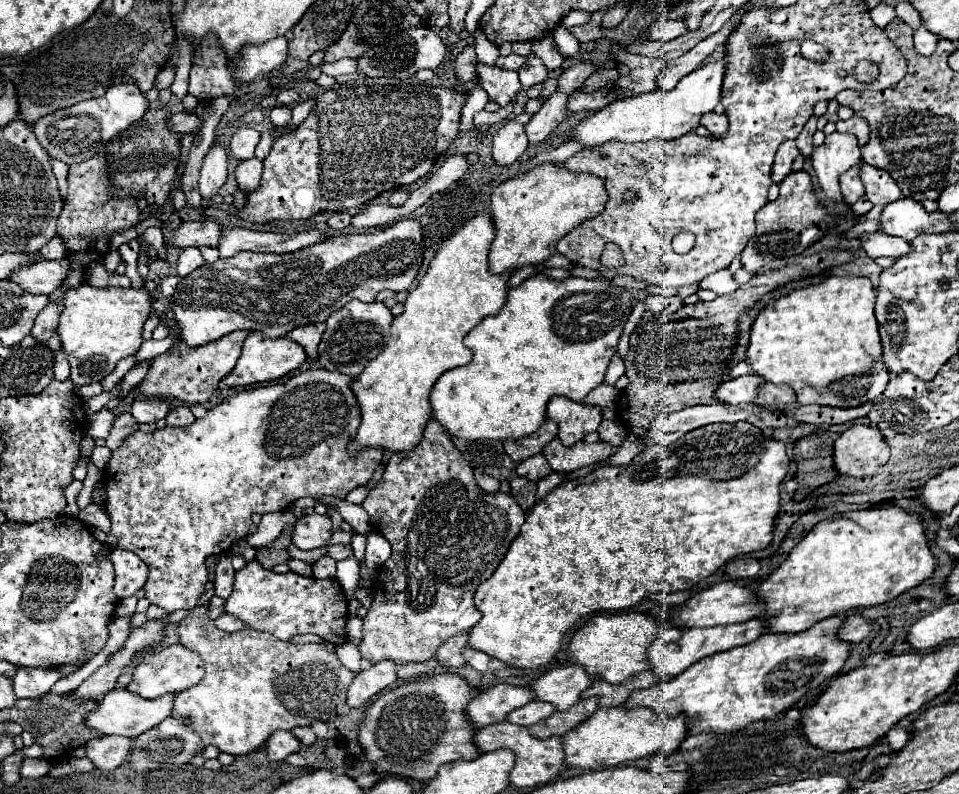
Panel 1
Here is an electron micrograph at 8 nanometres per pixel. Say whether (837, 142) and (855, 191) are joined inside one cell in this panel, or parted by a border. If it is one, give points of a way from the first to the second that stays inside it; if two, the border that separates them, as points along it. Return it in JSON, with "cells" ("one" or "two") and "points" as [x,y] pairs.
{"cells":"two","points":[[845,204],[844,198],[842,197],[841,191],[839,190],[840,175],[848,171],[848,169],[851,169],[854,165],[859,165]]}

